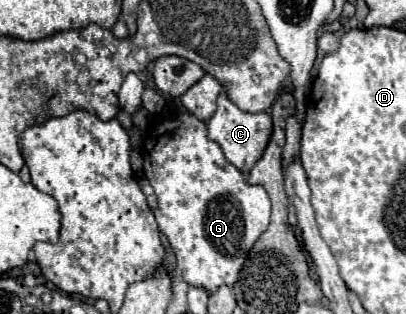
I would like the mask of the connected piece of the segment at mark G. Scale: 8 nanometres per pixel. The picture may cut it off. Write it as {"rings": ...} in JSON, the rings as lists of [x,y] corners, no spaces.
{"rings":[[[189,113],[157,123],[151,131],[151,139],[155,141],[145,141],[143,169],[157,195],[159,205],[155,209],[155,219],[159,231],[169,239],[181,277],[189,285],[203,287],[207,293],[215,293],[221,285],[231,287],[239,279],[249,249],[269,227],[269,195],[261,185],[249,185],[243,179],[241,171],[225,159],[221,147],[207,137],[207,125]]]}

